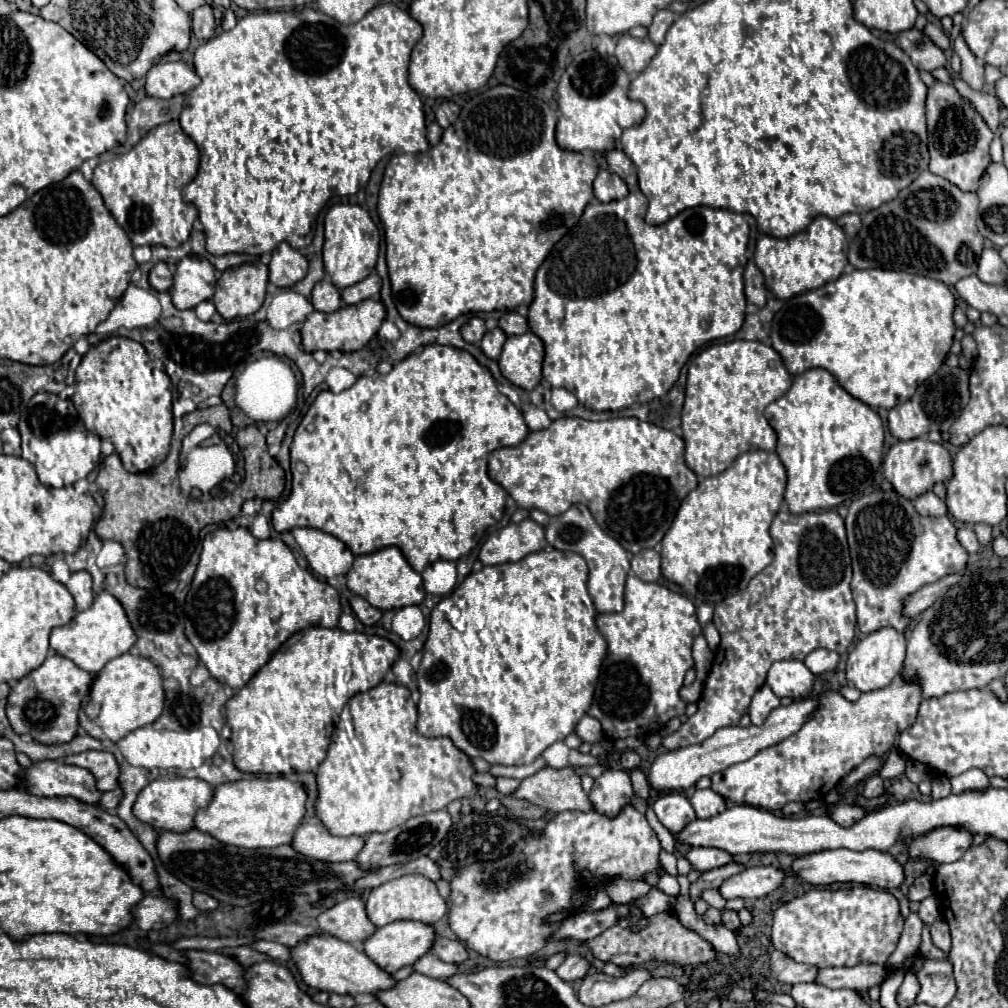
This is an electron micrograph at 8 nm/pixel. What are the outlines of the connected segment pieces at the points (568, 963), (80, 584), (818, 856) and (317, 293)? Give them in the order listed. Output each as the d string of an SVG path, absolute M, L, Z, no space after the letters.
M568 956L558 968L556 968L556 974L566 980L566 982L572 982L572 980L580 980L584 978L584 974L588 972L590 964L588 960L584 960L582 956Z
M74 572L70 576L70 580L66 582L66 588L70 590L70 594L76 600L76 610L88 610L92 606L94 600L94 592L92 592L92 576L88 572Z
M836 848L828 852L816 852L804 858L798 858L792 868L798 872L798 876L814 886L828 886L834 882L856 882L856 884L868 884L882 890L894 890L904 882L904 868L896 862L896 858L888 852L880 850L864 850L864 852L852 852L848 848Z
M318 282L312 290L312 304L320 312L336 312L342 306L340 290L332 282Z

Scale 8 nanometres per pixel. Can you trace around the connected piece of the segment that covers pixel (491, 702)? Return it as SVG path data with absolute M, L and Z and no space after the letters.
M546 548L540 552L532 552L518 562L506 562L498 566L484 566L478 572L472 572L456 586L456 590L440 600L440 604L432 610L430 616L430 632L428 640L422 650L422 664L418 668L418 732L424 736L448 736L462 752L470 758L484 758L490 764L530 764L538 758L550 744L564 740L568 734L574 732L578 720L588 712L592 704L594 686L600 674L602 660L606 656L608 644L604 636L596 628L596 610L592 598L588 596L586 588L588 580L588 566L580 554L574 552L560 552L556 548Z

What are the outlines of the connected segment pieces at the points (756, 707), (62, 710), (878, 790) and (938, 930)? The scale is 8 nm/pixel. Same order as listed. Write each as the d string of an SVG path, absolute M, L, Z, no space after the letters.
M762 686L762 688L754 694L752 704L750 704L750 710L748 710L752 724L754 724L754 726L760 726L760 724L768 718L768 714L770 714L774 708L778 708L778 706L780 706L780 698L778 698L768 686Z
M54 654L44 664L24 676L8 696L6 716L16 734L28 734L40 744L68 744L78 730L78 710L88 696L92 676L78 668L72 660Z
M872 776L866 780L866 786L864 786L864 796L866 798L876 798L884 792L884 782L880 776Z
M938 918L934 924L930 924L930 934L932 934L934 946L938 946L944 952L950 950L950 930L944 918Z

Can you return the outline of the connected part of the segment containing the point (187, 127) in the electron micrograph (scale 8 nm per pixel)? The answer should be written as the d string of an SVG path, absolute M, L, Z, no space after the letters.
M378 4L374 6L360 22L344 26L336 18L326 16L318 10L304 8L304 10L292 10L292 12L254 12L246 14L238 24L222 32L202 46L196 48L194 52L194 66L196 74L202 78L200 86L192 88L184 100L184 110L180 114L180 126L182 130L196 142L200 151L200 163L196 178L183 190L183 198L186 202L192 202L198 208L198 218L204 226L206 236L206 248L214 256L222 254L232 254L232 252L242 252L242 254L252 254L260 256L264 252L272 252L282 240L288 240L292 248L304 248L312 242L312 224L318 212L324 208L324 204L334 196L340 184L348 184L348 190L352 194L366 186L370 172L374 166L388 154L402 154L402 152L422 152L430 148L426 140L426 124L424 124L423 103L417 92L412 90L408 84L408 66L410 52L414 44L422 36L422 26L402 8L396 4Z

